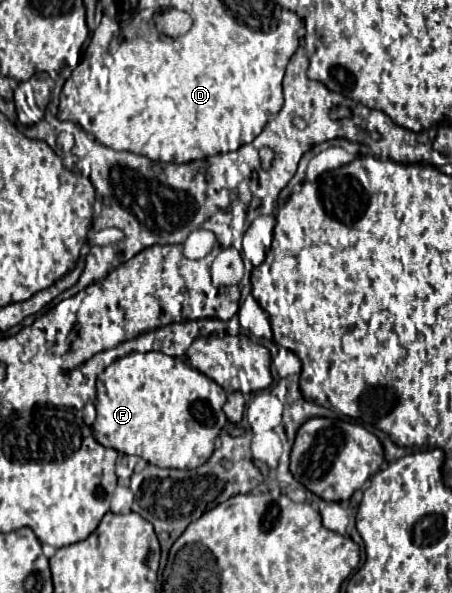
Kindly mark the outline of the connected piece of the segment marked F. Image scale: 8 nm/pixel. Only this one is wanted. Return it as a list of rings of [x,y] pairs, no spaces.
[[[159,351],[149,353],[129,353],[113,361],[97,377],[96,420],[93,435],[103,447],[111,447],[125,455],[139,455],[151,465],[173,467],[173,469],[193,469],[205,463],[213,449],[215,439],[227,423],[223,413],[225,391],[209,377],[201,375],[187,363],[169,357]]]

